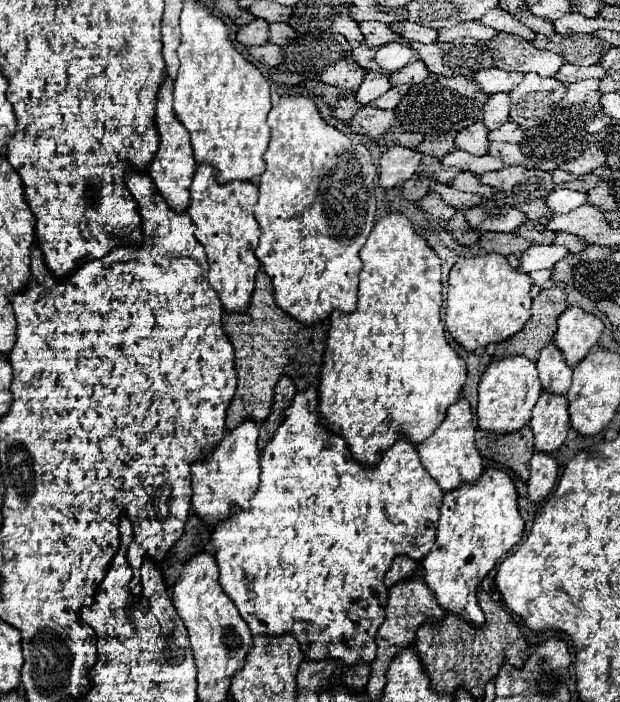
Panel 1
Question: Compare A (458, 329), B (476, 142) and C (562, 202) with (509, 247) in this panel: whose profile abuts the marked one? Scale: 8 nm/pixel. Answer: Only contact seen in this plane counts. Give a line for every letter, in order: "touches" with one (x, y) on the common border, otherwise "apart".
A: touches (496, 253)
B: apart
C: apart

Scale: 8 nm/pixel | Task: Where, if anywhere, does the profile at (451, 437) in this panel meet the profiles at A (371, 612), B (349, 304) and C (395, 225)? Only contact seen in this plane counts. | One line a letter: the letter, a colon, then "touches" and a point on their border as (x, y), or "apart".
A: touches (427, 471)
B: apart
C: touches (441, 422)

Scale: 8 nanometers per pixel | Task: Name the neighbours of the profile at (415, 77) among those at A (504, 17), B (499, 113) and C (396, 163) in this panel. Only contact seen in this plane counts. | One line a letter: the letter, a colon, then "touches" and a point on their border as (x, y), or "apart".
A: apart
B: apart
C: apart

